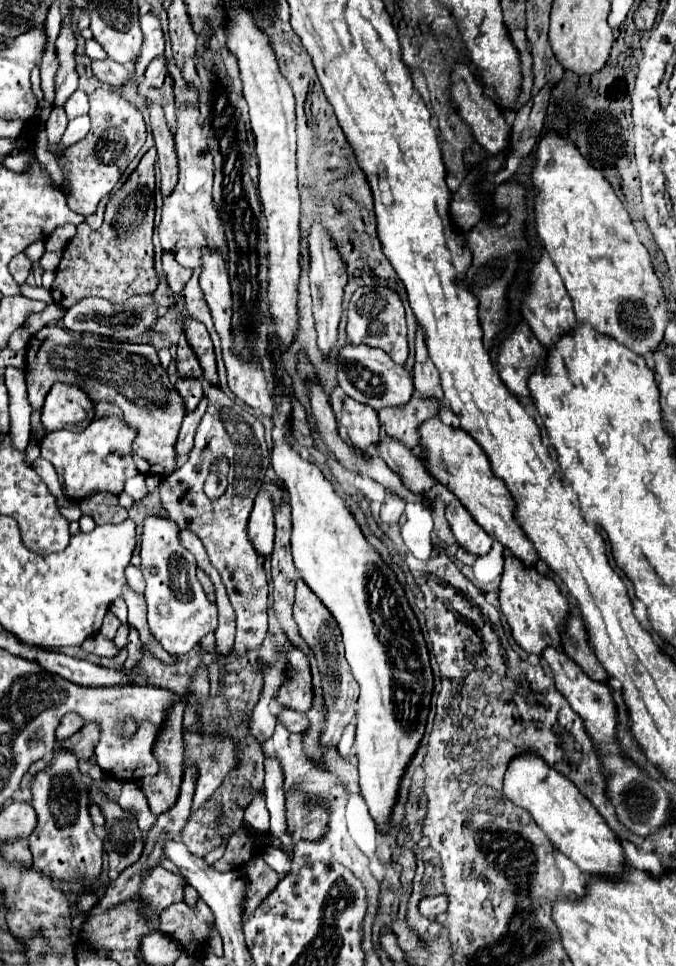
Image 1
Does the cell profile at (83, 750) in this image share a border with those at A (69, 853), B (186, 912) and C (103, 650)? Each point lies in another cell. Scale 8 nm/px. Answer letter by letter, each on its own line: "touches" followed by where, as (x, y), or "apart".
A: touches (70, 752)
B: apart
C: apart

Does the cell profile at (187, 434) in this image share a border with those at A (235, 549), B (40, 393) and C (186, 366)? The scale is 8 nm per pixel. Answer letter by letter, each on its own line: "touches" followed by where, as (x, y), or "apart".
A: touches (200, 423)
B: touches (178, 434)
C: apart

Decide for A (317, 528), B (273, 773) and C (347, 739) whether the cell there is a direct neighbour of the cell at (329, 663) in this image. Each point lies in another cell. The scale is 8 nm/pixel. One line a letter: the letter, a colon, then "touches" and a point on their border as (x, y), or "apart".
A: touches (341, 639)
B: apart
C: touches (343, 731)

